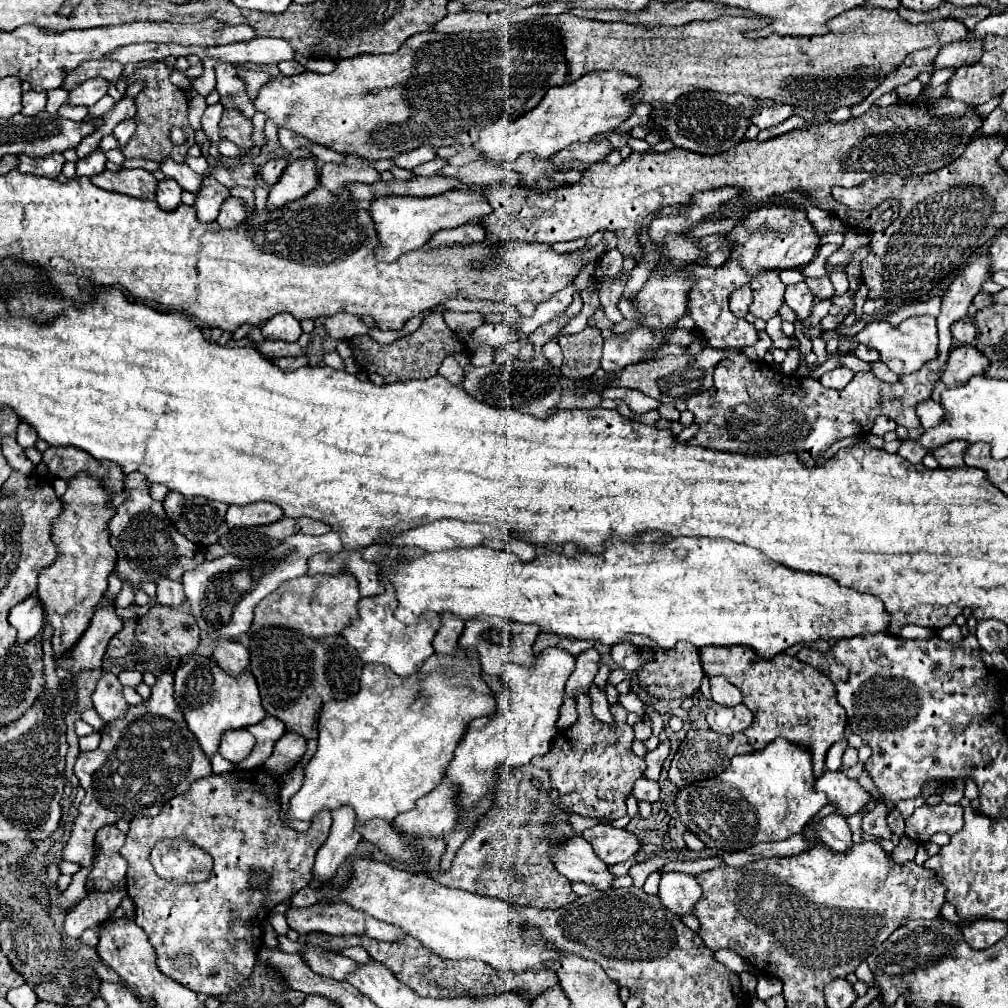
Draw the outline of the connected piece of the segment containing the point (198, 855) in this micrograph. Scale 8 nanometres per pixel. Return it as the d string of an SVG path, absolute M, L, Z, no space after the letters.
M184 840L157 842L150 853L150 861L157 874L168 881L170 876L208 878L212 868L212 858Z

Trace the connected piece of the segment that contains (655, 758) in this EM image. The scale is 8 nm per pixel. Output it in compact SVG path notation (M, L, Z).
M664 740L664 742L660 742L660 744L658 744L658 748L656 748L656 750L648 752L648 754L644 756L644 762L646 762L644 778L658 780L658 776L660 776L660 770L662 770L662 762L666 760L668 752L670 752L670 742L668 742L668 740Z

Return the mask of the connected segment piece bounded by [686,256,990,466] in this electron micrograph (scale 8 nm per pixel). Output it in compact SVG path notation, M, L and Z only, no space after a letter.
M980 256L962 270L942 298L942 312L936 318L940 338L938 358L926 362L920 370L902 376L896 384L884 382L872 372L858 372L846 388L828 390L818 380L798 378L780 370L774 372L764 360L750 360L736 352L728 354L728 358L718 362L714 370L714 386L704 394L686 398L694 422L700 424L700 432L690 442L716 450L762 456L796 452L806 466L812 466L816 456L826 452L834 442L848 436L866 436L874 426L874 420L882 414L906 428L920 428L916 406L930 398L934 384L940 380L940 372L952 346L950 326L966 316L972 298L980 292L980 286L986 280L990 280L988 256Z

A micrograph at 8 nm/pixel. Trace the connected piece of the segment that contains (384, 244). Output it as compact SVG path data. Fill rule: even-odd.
M478 188L449 190L432 198L412 198L412 196L374 198L370 204L370 216L374 220L378 234L378 246L374 250L374 256L382 262L394 262L402 254L422 248L436 232L462 226L486 214L490 214L490 204L486 202L482 190Z

